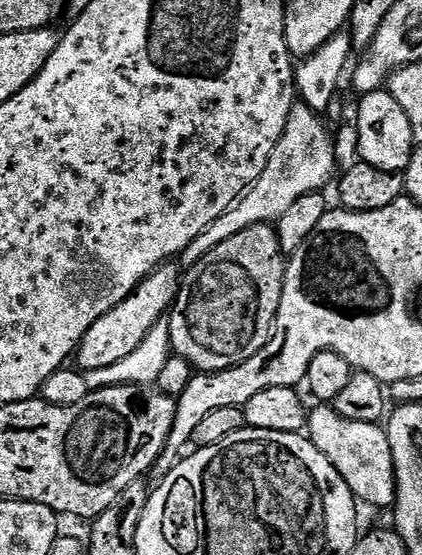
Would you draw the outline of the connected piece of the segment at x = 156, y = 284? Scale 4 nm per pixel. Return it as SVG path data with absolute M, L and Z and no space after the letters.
M174 262L163 264L134 293L124 298L120 306L108 310L104 318L92 322L88 334L84 334L84 338L78 344L76 353L76 361L78 360L79 364L77 367L83 373L104 370L104 366L112 366L120 362L120 358L128 358L128 354L132 354L132 350L136 350L136 346L140 346L140 342L148 338L148 330L163 323L180 287L180 271L178 272L177 267L179 268L179 265Z

